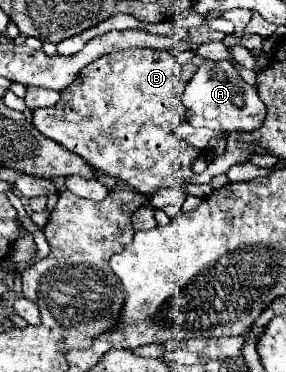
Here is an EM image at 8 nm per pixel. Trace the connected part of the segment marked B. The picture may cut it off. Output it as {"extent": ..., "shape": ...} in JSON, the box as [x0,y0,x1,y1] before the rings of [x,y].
{"extent":[33,48,201,194],"shape":[[[129,48],[111,52],[83,68],[79,78],[61,92],[61,98],[55,106],[33,110],[33,124],[47,138],[79,154],[95,170],[123,180],[141,194],[153,194],[163,186],[179,186],[183,180],[193,176],[191,162],[201,156],[199,150],[185,144],[173,132],[187,118],[181,94],[193,72],[193,64],[179,64],[177,58],[167,50]]]}

